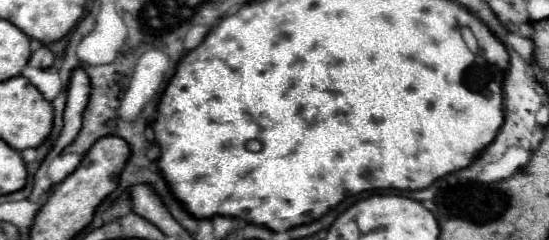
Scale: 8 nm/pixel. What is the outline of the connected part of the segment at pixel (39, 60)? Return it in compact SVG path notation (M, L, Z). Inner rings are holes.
M39 47L39 49L33 53L33 57L31 57L29 65L31 65L31 67L47 69L47 67L51 67L51 65L53 65L53 61L55 61L55 55L53 55L47 47Z

